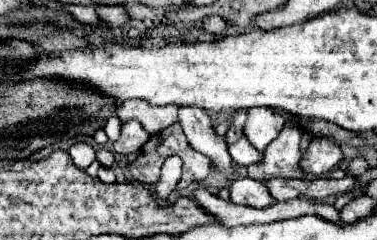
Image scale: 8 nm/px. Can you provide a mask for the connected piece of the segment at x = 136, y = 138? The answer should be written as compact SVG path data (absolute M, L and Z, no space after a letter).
M131 119L131 121L123 123L121 137L119 137L117 143L113 143L113 149L115 149L115 153L121 153L121 155L125 155L125 153L137 153L145 145L147 139L149 139L149 135L143 129L143 125L139 121Z

